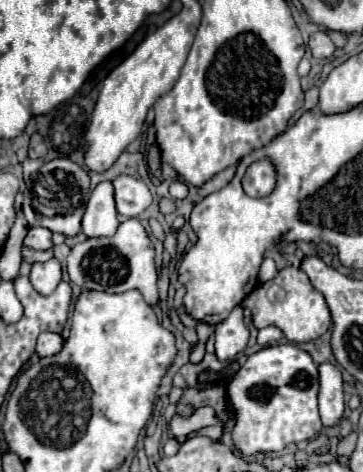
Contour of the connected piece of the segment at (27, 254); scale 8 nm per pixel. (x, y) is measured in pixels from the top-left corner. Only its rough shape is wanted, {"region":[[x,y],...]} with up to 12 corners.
{"region":[[22,246],[22,260],[28,264],[46,262],[52,250],[36,252]]}

